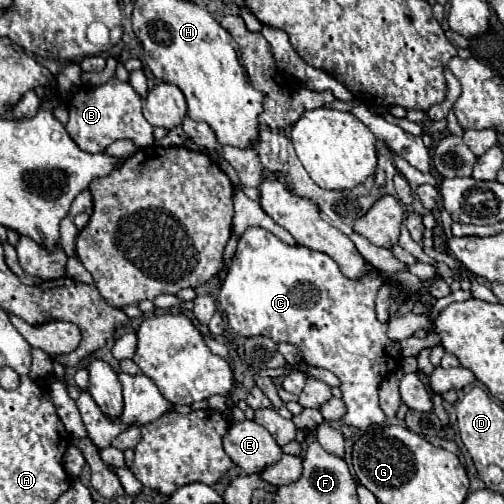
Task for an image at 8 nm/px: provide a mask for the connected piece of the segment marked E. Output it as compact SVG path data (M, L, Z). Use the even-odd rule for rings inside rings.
M255 421L231 423L227 435L223 437L223 447L233 463L247 475L261 473L283 457L283 451L271 433Z

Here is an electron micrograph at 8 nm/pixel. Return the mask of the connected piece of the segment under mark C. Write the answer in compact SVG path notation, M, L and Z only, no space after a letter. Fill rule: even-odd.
M247 229L239 239L237 253L231 259L227 277L221 285L219 307L225 313L233 333L241 337L267 335L275 343L291 343L303 353L303 361L307 365L333 371L341 381L341 399L347 407L341 423L367 429L371 425L385 423L387 417L379 407L379 385L387 373L395 371L395 367L401 367L403 359L399 341L389 339L387 323L381 323L375 317L375 297L381 285L383 279L377 271L365 273L363 279L349 279L327 253L313 251L309 247L289 247L265 229Z

